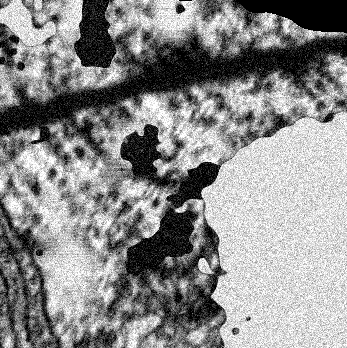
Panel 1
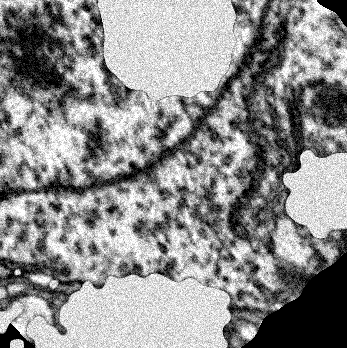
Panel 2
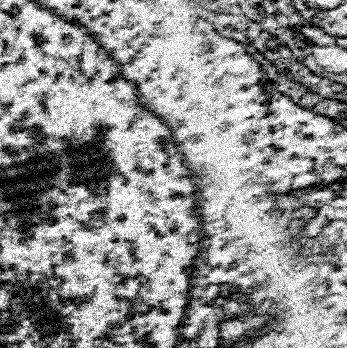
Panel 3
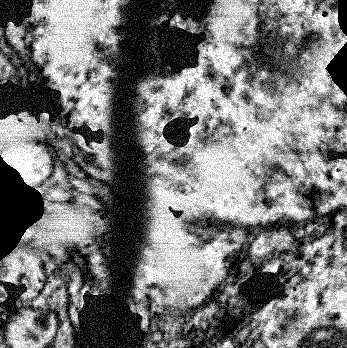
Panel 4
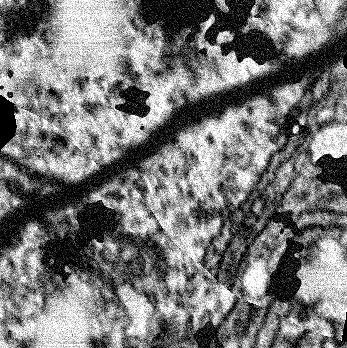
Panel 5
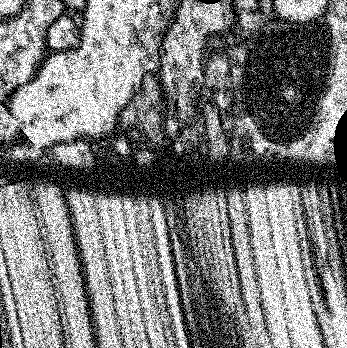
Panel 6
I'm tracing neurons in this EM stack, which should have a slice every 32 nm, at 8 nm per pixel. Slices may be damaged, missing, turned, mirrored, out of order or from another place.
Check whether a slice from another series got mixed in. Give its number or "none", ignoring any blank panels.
6

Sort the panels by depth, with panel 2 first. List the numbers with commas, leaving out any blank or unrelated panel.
2, 5, 1, 3, 4

